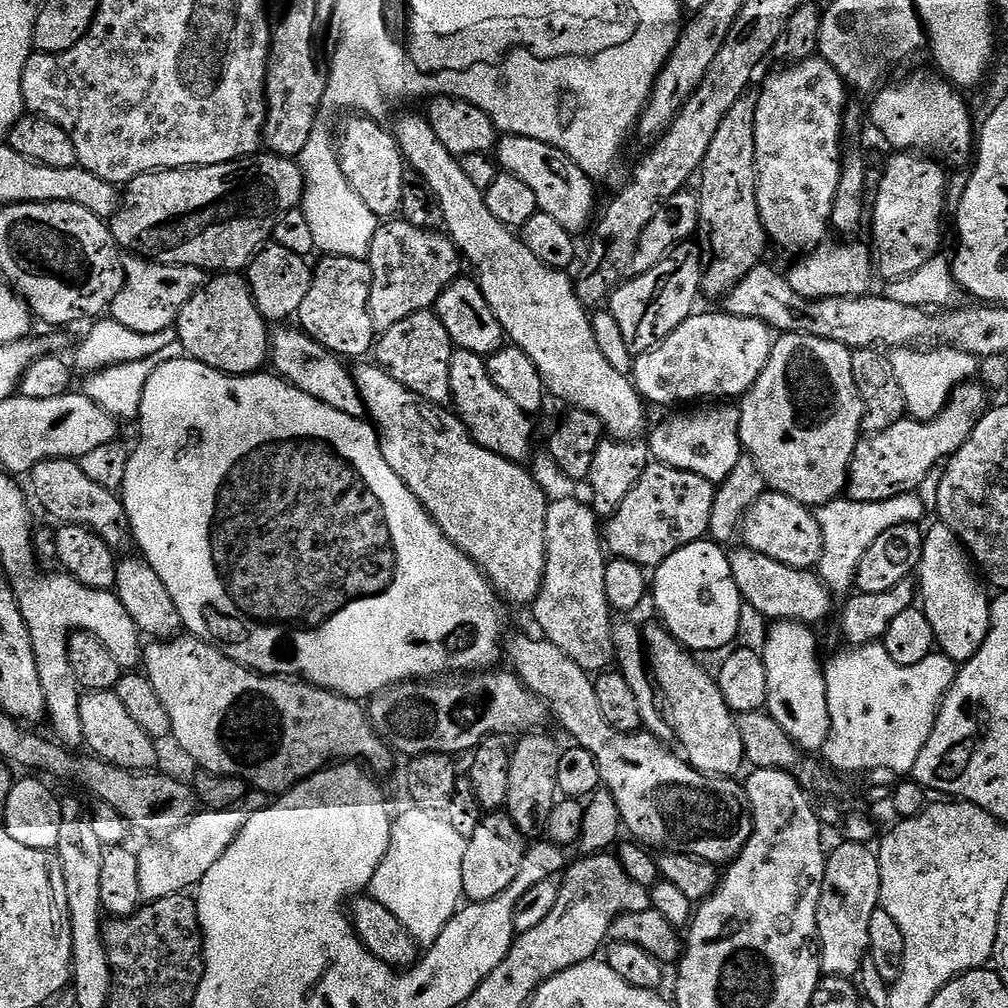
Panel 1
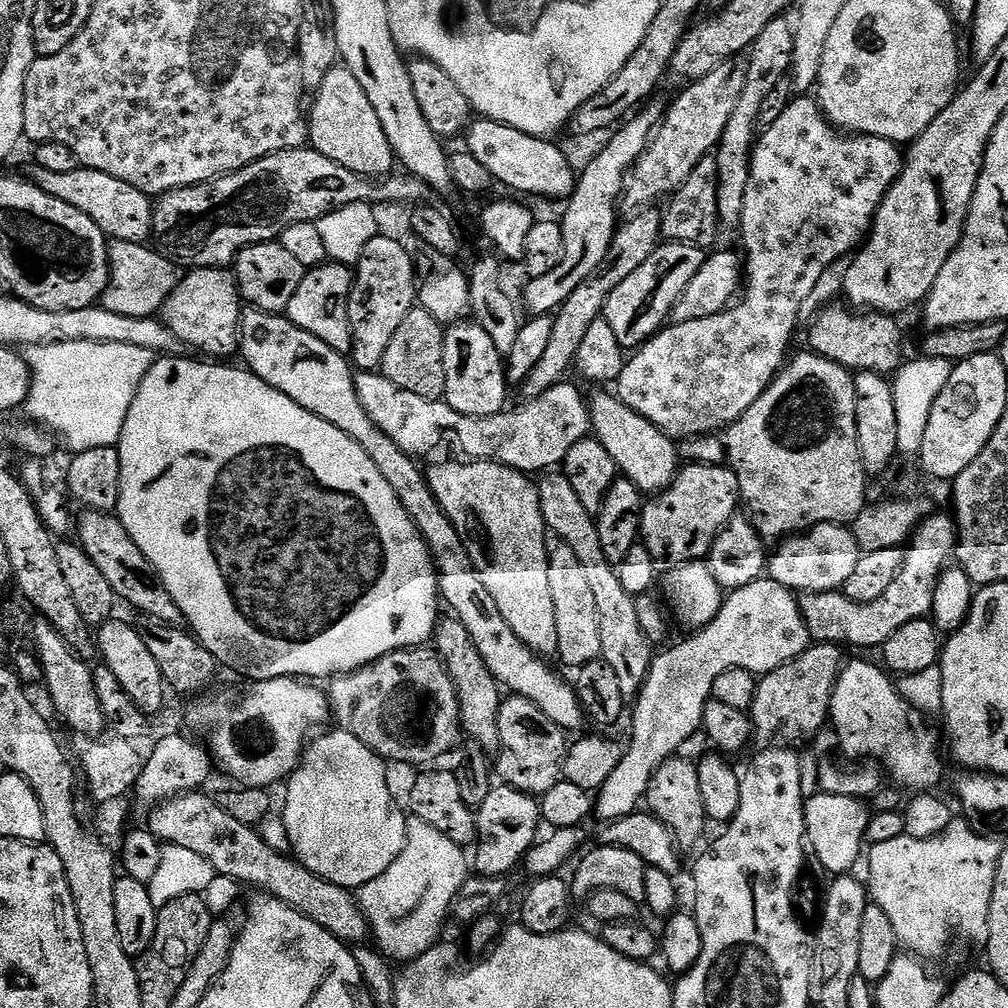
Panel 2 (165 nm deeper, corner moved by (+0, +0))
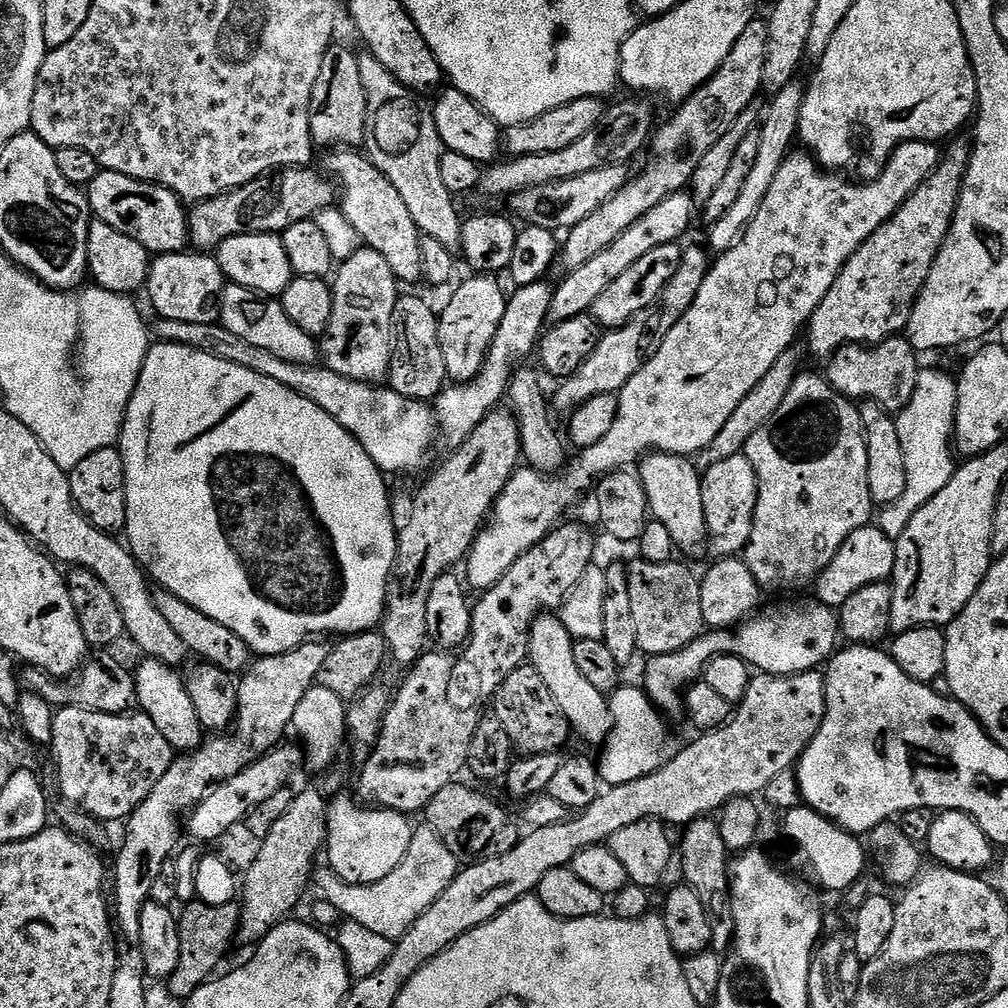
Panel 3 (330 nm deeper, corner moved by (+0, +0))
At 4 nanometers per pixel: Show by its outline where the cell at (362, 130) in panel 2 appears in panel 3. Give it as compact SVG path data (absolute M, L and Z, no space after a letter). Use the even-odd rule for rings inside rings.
M329 50L324 55L322 66L318 70L318 78L314 82L314 90L310 98L308 118L313 145L324 147L324 150L336 150L341 146L356 146L364 138L364 88L360 85L357 61L352 60L348 52Z

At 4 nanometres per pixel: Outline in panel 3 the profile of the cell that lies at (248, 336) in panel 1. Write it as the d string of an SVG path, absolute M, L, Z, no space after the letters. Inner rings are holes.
M187 251L169 252L160 254L151 261L148 275L146 277L146 293L152 299L152 308L161 316L164 322L173 320L182 324L211 324L218 316L218 301L221 292L226 287L224 275L220 270L215 255L212 254L192 254L188 256Z

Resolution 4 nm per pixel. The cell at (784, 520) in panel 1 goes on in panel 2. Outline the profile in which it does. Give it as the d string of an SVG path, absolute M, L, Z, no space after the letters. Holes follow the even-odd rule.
M819 524L806 532L781 539L775 548L776 553L773 556L771 553L766 560L767 575L797 594L843 589L862 554L853 533L843 524Z

